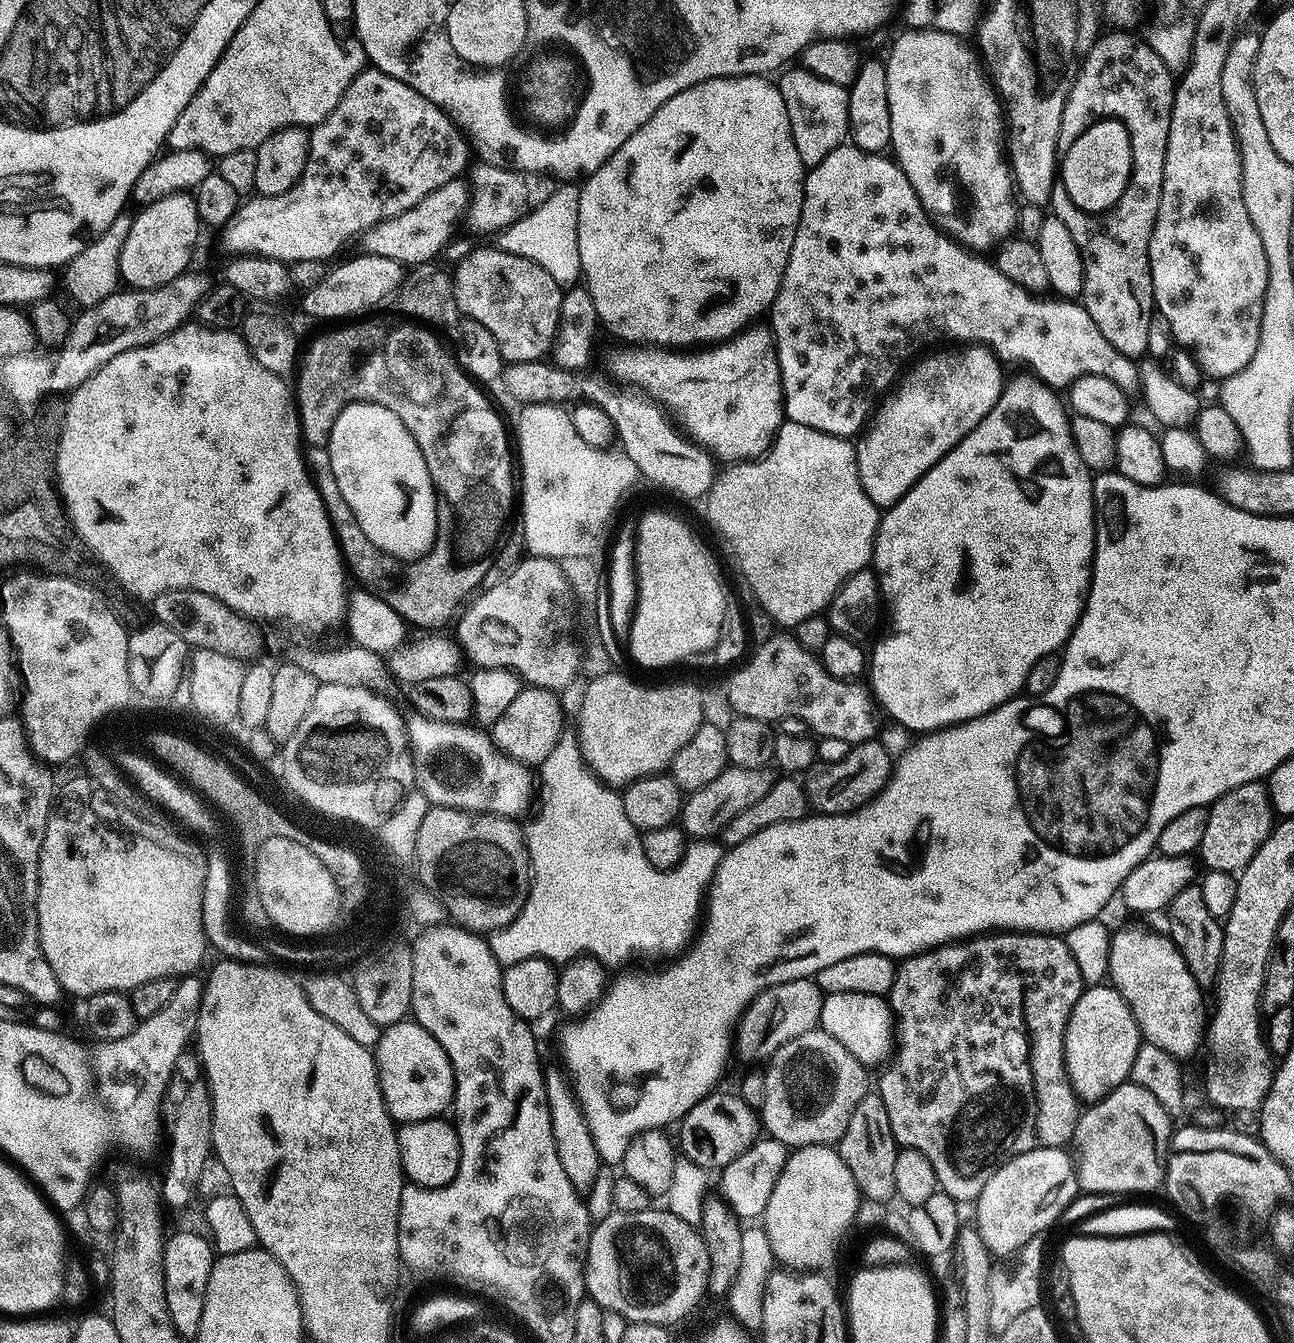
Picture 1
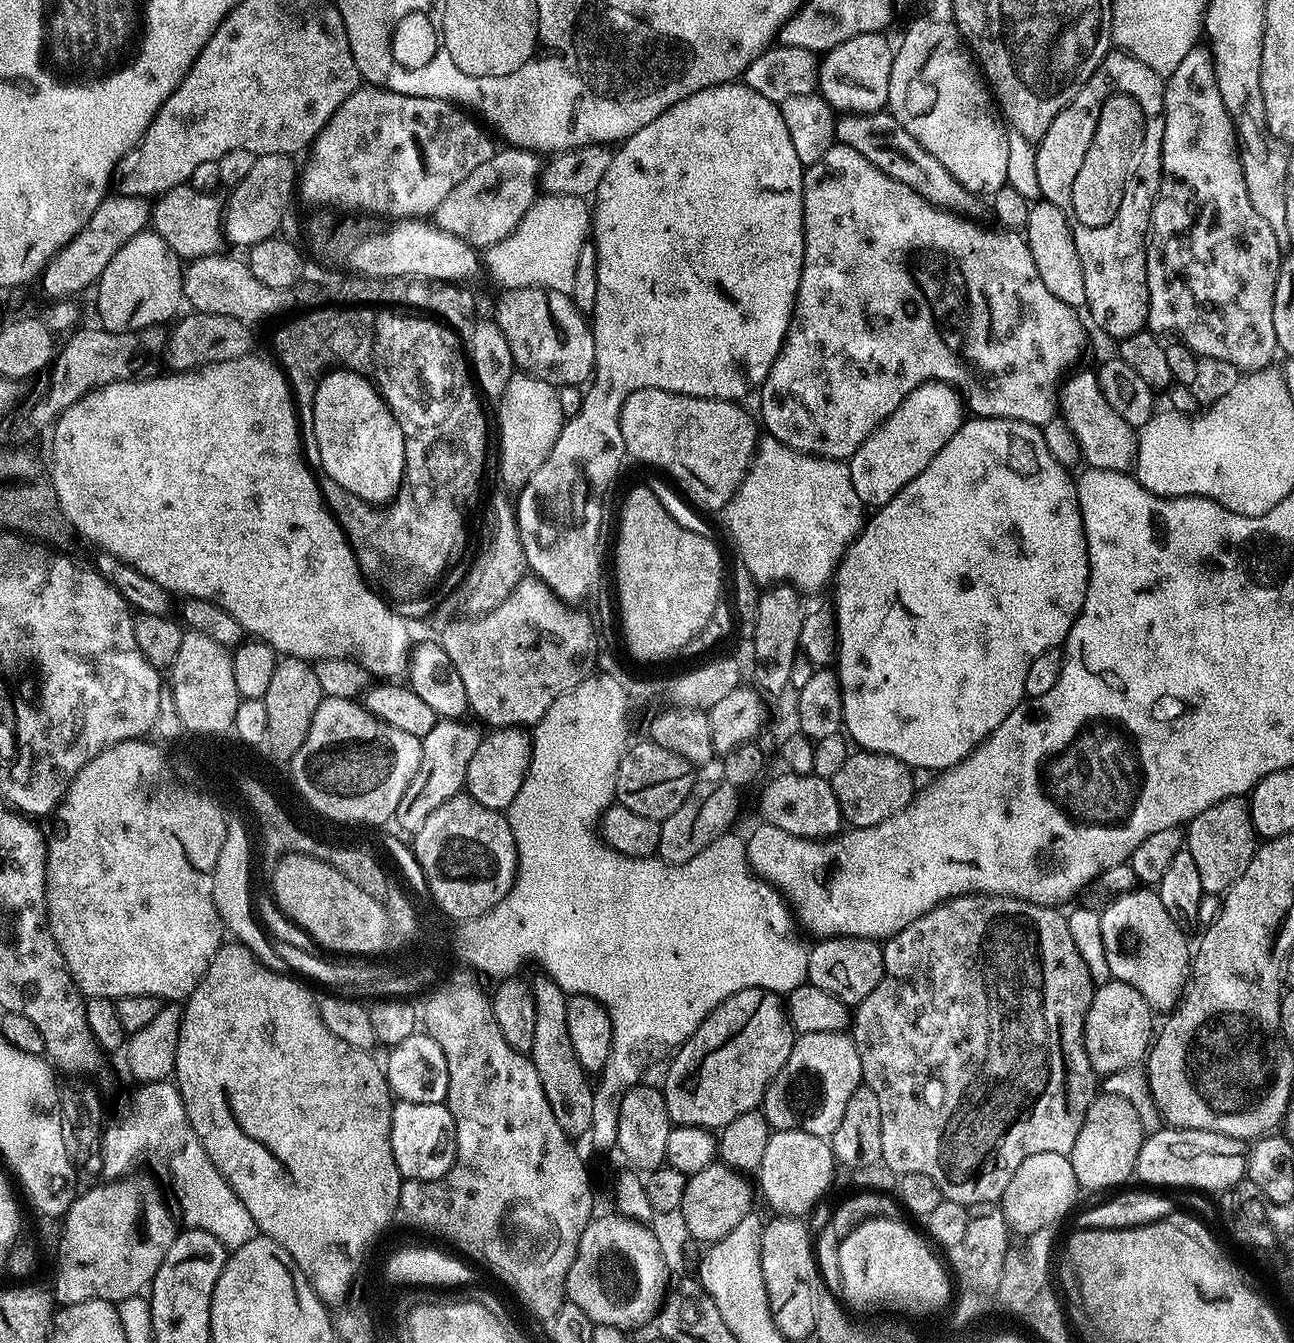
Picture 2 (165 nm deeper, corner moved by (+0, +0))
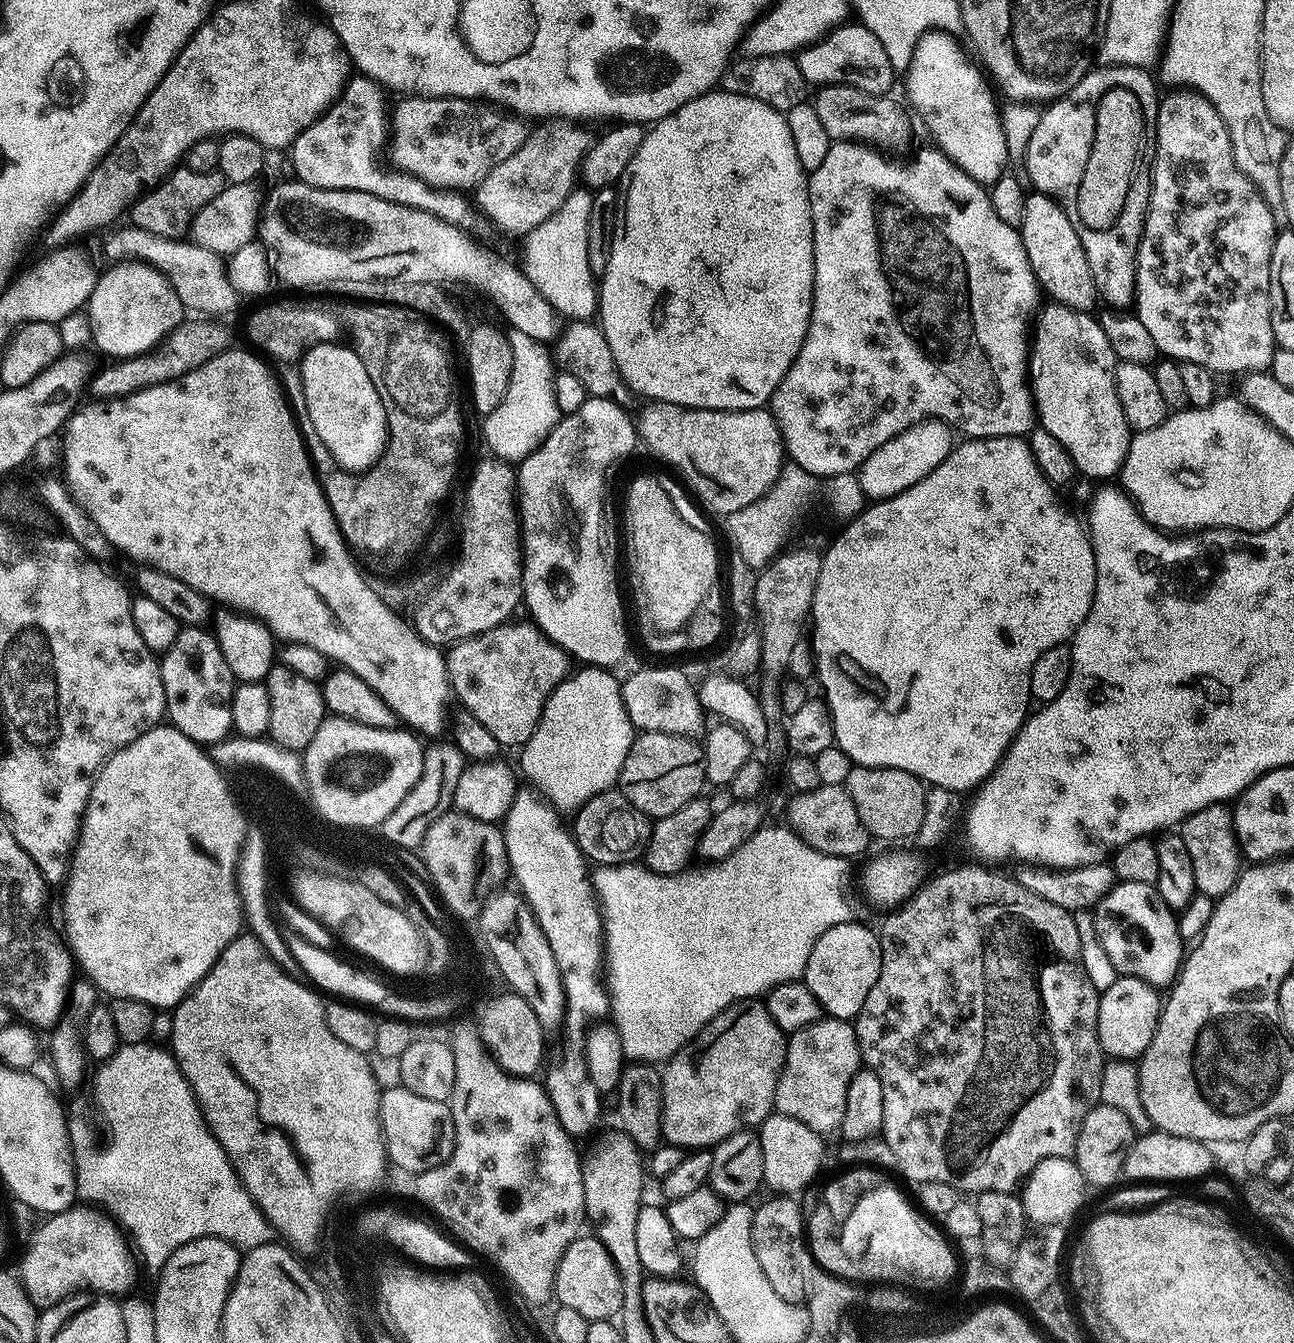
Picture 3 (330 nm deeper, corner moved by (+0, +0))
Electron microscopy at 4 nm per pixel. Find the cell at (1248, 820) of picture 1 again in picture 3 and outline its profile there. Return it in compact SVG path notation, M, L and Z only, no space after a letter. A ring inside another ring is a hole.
M1211 804L1194 814L1184 817L1183 824L1179 825L1180 837L1186 842L1186 851L1190 854L1190 862L1194 862L1194 882L1196 891L1201 896L1219 898L1225 896L1235 886L1242 871L1242 853L1240 843L1236 841L1236 827L1232 821L1232 808L1224 804Z

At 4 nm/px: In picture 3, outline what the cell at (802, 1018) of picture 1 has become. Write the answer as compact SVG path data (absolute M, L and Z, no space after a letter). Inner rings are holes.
M763 999L740 1000L726 1009L717 1011L708 1023L701 1027L692 1041L684 1048L677 1048L663 1065L661 1137L667 1143L685 1150L708 1150L730 1138L736 1132L755 1129L773 1115L776 1102L776 1087L788 1049L788 1036L770 1018L770 1010Z

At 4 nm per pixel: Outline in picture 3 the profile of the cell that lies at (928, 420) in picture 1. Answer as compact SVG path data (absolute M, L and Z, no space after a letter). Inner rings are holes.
M923 419L919 424L906 429L902 434L886 442L858 469L858 479L865 497L869 501L885 500L891 496L902 494L902 490L910 490L914 482L922 482L926 474L930 474L942 463L954 447L954 432L949 425L940 420Z

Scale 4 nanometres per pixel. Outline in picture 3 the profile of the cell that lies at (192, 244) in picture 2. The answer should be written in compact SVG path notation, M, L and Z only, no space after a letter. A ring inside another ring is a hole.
M177 166L154 188L149 188L144 195L136 199L130 209L131 223L152 234L168 239L184 238L189 235L194 210L206 206L226 187L224 175L219 170L199 172L187 166Z

